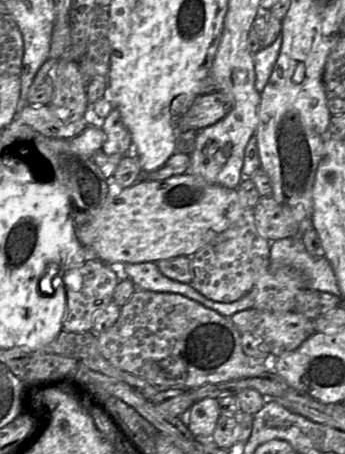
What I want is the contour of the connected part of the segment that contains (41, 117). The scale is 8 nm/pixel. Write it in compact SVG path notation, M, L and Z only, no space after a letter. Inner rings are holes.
M25 105L16 115L20 121L44 136L56 139L72 139L87 127L84 116L61 118L52 105Z

